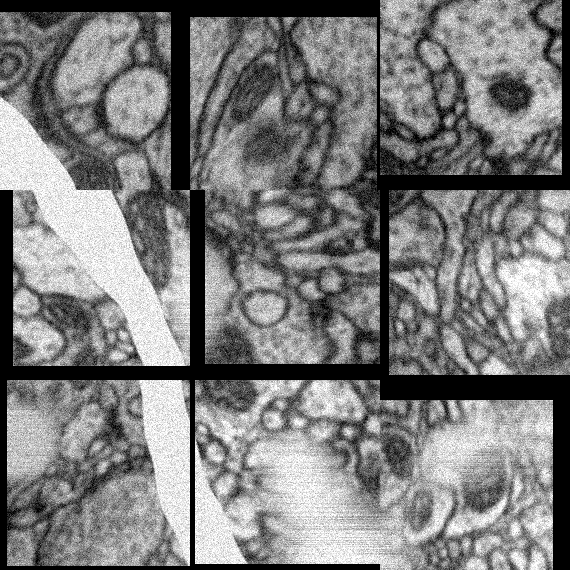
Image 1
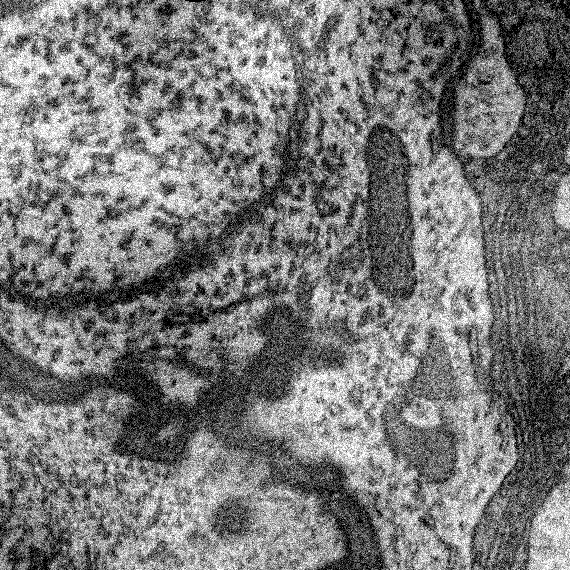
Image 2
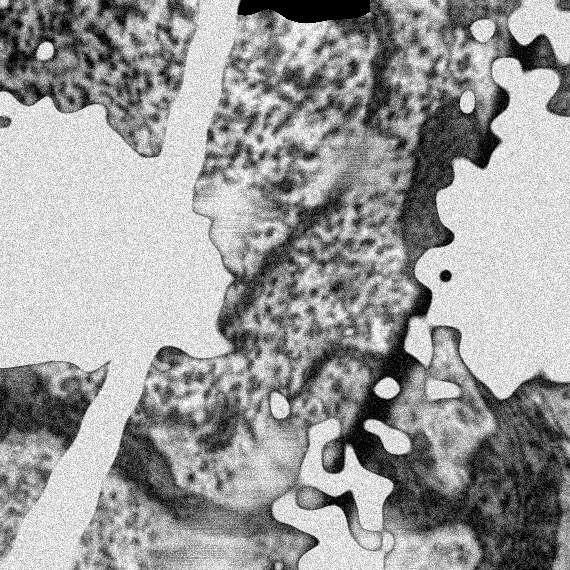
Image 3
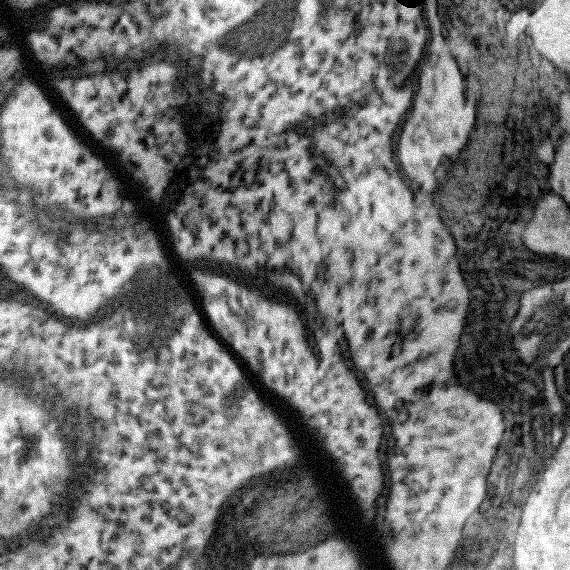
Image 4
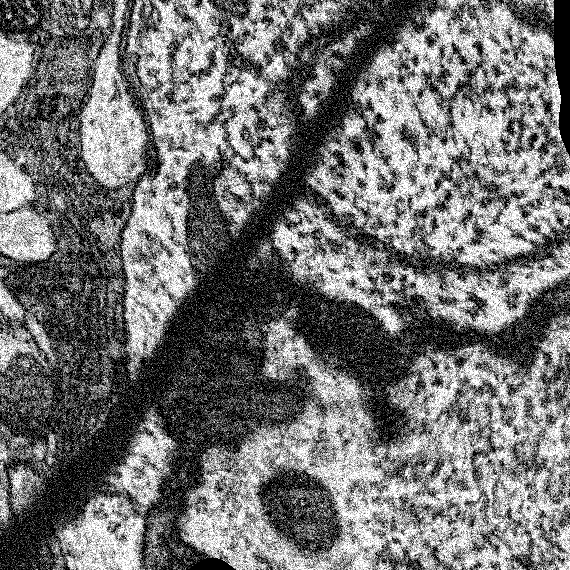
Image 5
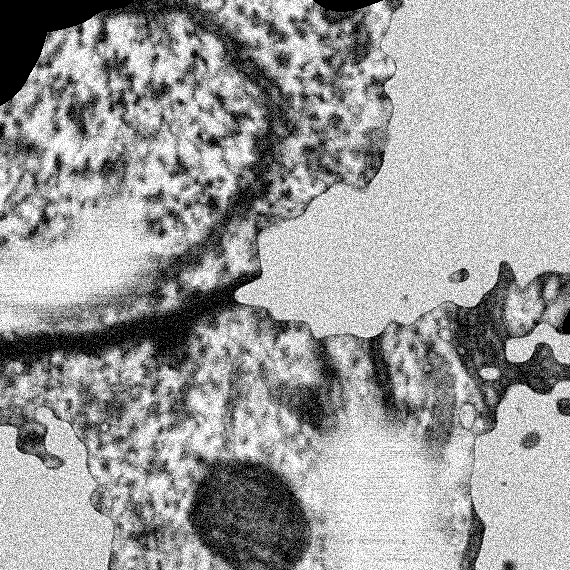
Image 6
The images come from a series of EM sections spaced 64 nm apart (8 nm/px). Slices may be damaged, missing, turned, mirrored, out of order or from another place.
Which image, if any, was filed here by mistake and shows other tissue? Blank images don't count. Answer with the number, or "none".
1

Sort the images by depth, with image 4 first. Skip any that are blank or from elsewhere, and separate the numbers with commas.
4, 6, 5, 2, 3

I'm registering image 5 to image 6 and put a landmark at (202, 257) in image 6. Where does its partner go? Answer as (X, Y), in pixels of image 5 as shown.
(357, 232)

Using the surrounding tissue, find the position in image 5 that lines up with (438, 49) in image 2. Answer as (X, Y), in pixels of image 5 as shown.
(146, 72)

